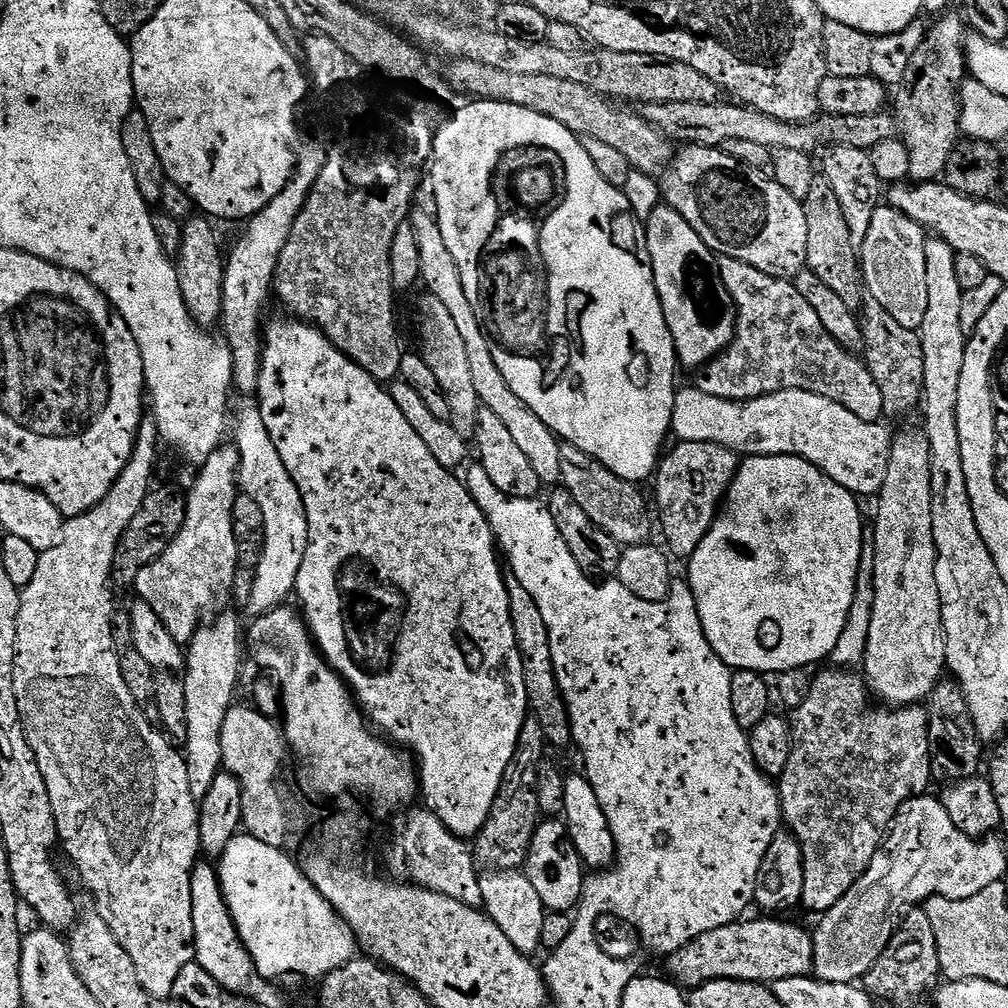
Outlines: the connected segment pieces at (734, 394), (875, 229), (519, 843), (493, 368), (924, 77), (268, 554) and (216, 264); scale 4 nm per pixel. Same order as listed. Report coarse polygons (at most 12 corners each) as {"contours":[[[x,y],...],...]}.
{"contours":[[[720,256],[736,338],[695,387],[727,400],[801,388],[885,415],[859,355],[792,280]],[[877,207],[858,263],[906,330],[926,318],[925,229]],[[525,720],[471,845],[481,869],[525,867],[542,820],[542,726]],[[413,211],[420,280],[458,325],[481,405],[559,485],[561,441],[506,384],[431,211]],[[959,15],[927,29],[894,92],[907,179],[943,177],[961,135]],[[259,410],[241,414],[239,487],[262,506],[249,617],[293,595],[308,519]],[[213,221],[180,229],[178,286],[192,319],[220,319],[225,253]]]}

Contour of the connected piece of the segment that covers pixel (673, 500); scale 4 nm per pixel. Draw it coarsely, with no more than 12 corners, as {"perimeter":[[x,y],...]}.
{"perimeter":[[680,442],[659,461],[654,508],[673,557],[716,518],[738,456]]}

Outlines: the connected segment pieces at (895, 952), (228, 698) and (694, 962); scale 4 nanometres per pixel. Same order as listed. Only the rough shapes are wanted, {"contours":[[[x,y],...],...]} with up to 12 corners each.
{"contours":[[[923,907],[899,921],[862,981],[877,1001],[920,1000],[941,983]],[[224,612],[186,645],[190,790],[222,771],[220,728],[240,680],[240,620]],[[741,918],[667,957],[675,983],[807,976],[812,932]]]}

